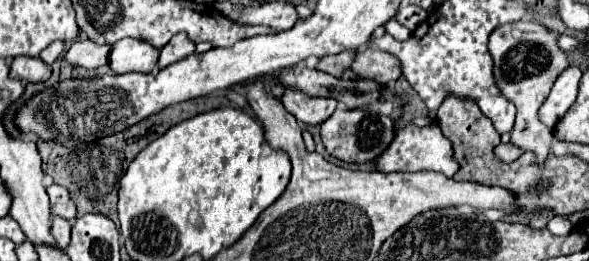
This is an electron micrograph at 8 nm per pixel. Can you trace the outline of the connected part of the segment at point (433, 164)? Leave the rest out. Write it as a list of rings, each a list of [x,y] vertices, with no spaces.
[[[434,123],[432,126],[418,127],[413,124],[402,128],[392,144],[384,150],[384,154],[378,158],[378,170],[380,172],[420,172],[420,170],[434,170],[444,176],[454,176],[458,172],[458,162],[454,160],[454,150],[450,140],[442,134],[440,126]]]

